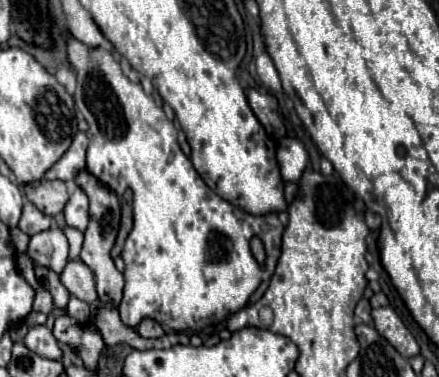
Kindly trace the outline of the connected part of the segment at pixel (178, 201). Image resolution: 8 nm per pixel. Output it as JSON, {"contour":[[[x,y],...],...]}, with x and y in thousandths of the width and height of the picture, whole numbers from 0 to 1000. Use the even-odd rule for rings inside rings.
{"contour":[[[155,101],[155,149],[178,207],[169,265],[205,334],[196,446],[269,520],[278,520],[287,499],[301,499],[305,509],[305,605],[273,674],[282,690],[282,785],[269,806],[273,849],[287,865],[310,870],[323,844],[351,844],[360,859],[396,881],[456,881],[474,859],[510,854],[524,833],[560,812],[565,790],[597,748],[597,716],[624,721],[647,599],[624,562],[574,573],[483,515],[465,477],[451,472],[428,414],[410,398],[405,345],[378,313],[374,292],[360,286],[346,255],[328,249],[319,223],[296,218],[278,196],[273,164],[264,164],[251,138],[232,127],[205,138],[173,101]],[[579,626],[601,647],[606,690],[597,706],[569,663],[569,637]]]}

